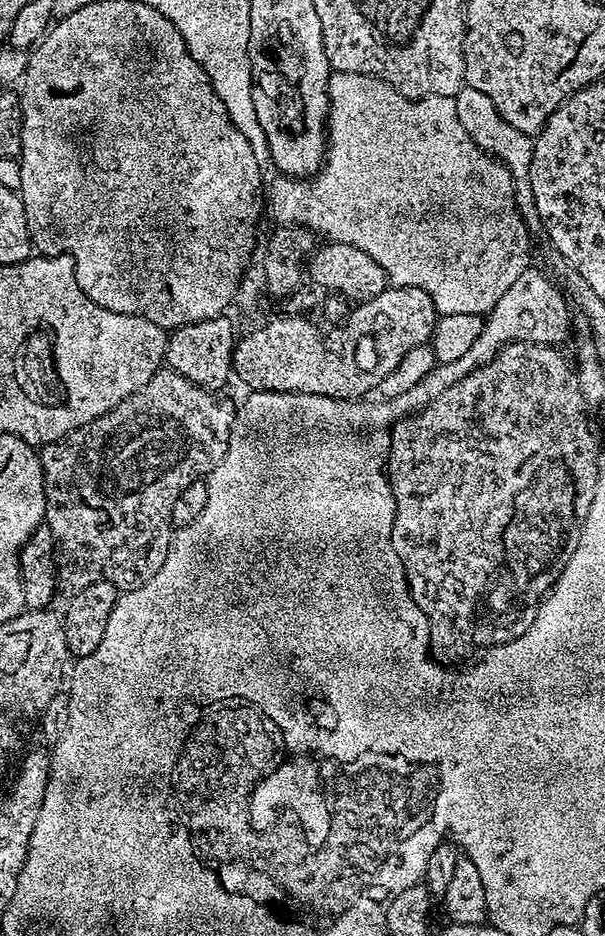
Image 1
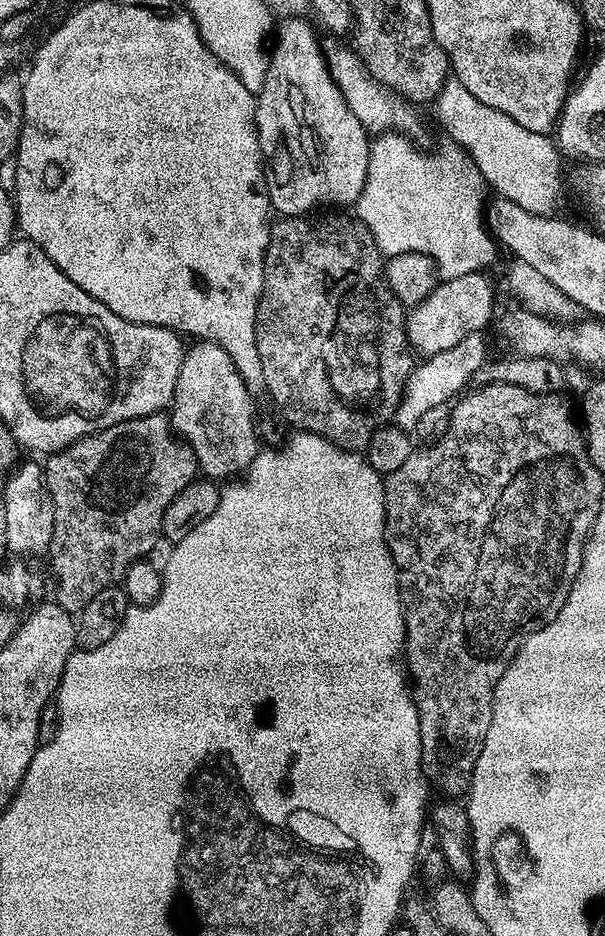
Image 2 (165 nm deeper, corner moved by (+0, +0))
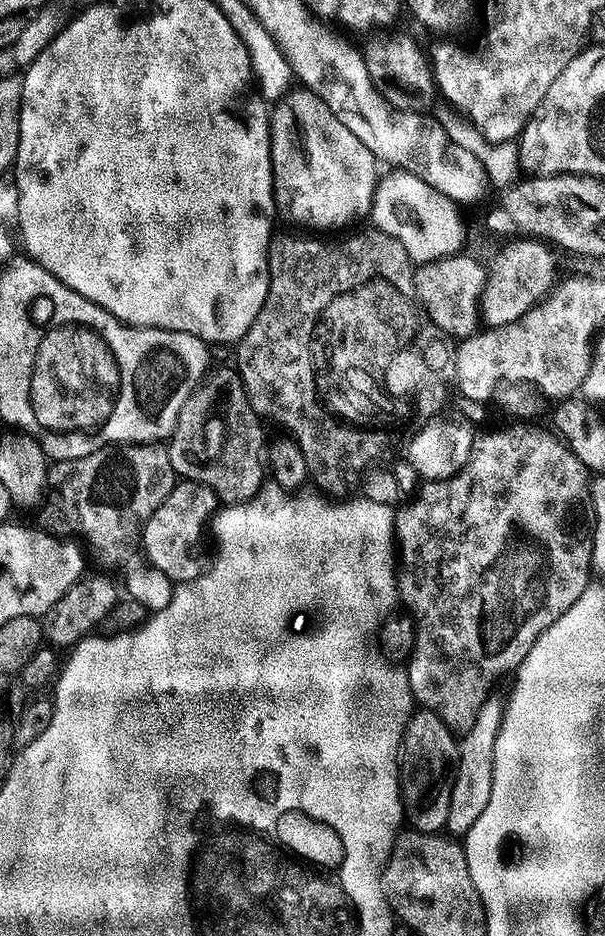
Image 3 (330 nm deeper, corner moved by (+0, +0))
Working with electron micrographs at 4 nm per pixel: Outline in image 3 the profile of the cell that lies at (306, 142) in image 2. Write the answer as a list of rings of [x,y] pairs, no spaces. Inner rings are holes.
[[[307,90],[296,91],[291,91],[270,112],[272,126],[272,186],[276,190],[277,209],[281,213],[285,212],[294,223],[305,224],[308,228],[344,228],[347,224],[362,219],[363,216],[365,219],[372,211],[372,199],[376,193],[376,181],[378,179],[376,156],[370,154],[370,150],[366,150],[366,146],[362,146],[362,142],[358,142],[358,138],[354,138],[354,134],[350,134],[350,130],[346,130],[346,126],[342,126],[342,122],[338,122],[338,118],[334,118],[334,114],[330,114],[330,106],[326,106],[326,102],[322,102],[322,98],[318,98],[313,92]]]

